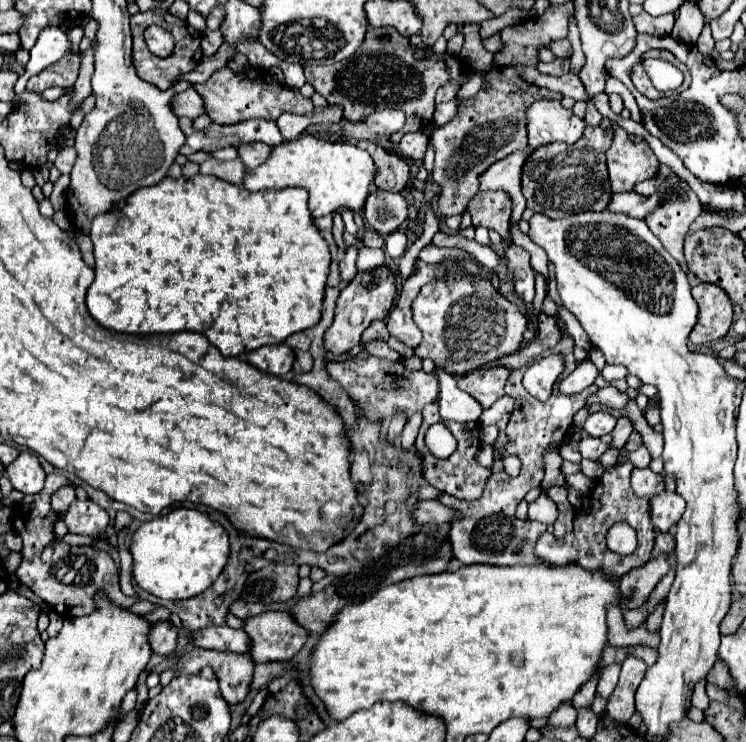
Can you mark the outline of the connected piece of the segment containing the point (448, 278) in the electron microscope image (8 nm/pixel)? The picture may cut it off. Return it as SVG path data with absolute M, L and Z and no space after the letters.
M442 262L446 274L422 286L412 304L414 324L422 332L422 342L414 350L418 358L432 358L452 376L468 374L486 362L508 356L520 348L522 334L528 328L526 316L518 306L500 296L488 280L464 274L460 264Z

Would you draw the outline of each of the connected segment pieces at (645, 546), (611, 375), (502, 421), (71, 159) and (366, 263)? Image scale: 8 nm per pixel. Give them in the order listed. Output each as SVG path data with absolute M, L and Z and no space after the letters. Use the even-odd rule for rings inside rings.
M632 462L616 464L614 468L606 470L596 482L596 488L586 498L586 510L576 516L574 530L568 532L564 538L554 538L552 534L540 536L536 542L536 552L540 558L546 558L554 562L556 566L564 566L568 562L578 562L582 568L592 572L602 572L604 576L610 576L614 580L620 580L630 568L638 568L638 564L646 564L650 560L650 552L654 548L654 526L650 526L650 500L652 496L636 496L630 486L630 474L634 470ZM614 522L628 522L638 532L638 550L630 556L620 556L608 550L604 544L606 532Z
M604 366L604 370L600 374L606 382L612 382L612 380L618 380L618 378L626 378L626 368L622 368L622 366Z
M502 396L502 398L496 400L488 410L482 412L482 418L480 418L482 424L496 424L496 426L498 426L499 437L494 444L498 449L508 443L505 428L506 424L508 424L508 418L510 418L510 414L512 414L512 408L514 408L514 398Z
M62 148L60 154L58 154L58 158L54 160L54 166L56 166L62 174L68 174L70 168L74 166L74 162L76 162L76 150L74 150L74 148Z
M362 248L358 253L356 261L356 268L358 272L371 271L376 266L384 264L386 256L384 256L384 250L372 250L372 248Z

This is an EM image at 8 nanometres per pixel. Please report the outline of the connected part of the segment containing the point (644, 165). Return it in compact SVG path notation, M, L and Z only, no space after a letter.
M602 118L602 128L612 130L612 146L608 148L608 172L612 192L632 192L634 186L658 172L658 160L646 140L632 142L618 124Z

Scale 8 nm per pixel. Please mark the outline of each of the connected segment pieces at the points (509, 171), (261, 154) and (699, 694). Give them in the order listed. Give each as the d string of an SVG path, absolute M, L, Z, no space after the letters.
M528 146L524 150L512 152L510 156L492 164L480 176L480 190L502 190L512 198L514 210L512 210L510 224L520 222L522 212L526 208L526 200L520 192L520 178L522 178L522 164L526 162L526 156L530 156L530 150L532 148Z
M254 142L254 144L240 144L238 146L238 156L244 162L246 168L258 168L268 156L270 156L270 146L262 144L262 142Z
M700 680L694 687L694 691L691 696L691 705L704 710L709 705L709 698L705 692L706 680Z

